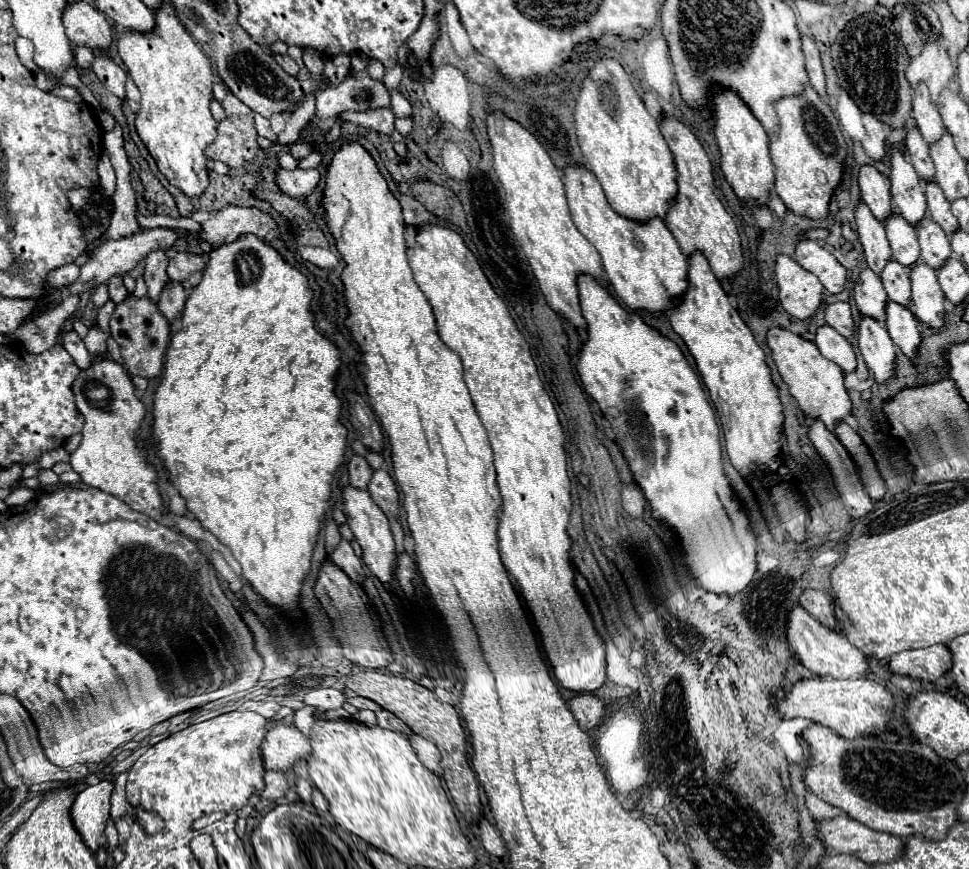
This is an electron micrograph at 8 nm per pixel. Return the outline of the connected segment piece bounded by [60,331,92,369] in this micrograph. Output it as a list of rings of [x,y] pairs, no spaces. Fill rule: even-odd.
[[[66,331],[66,333],[62,333],[60,343],[62,343],[62,347],[70,353],[70,357],[76,361],[76,365],[78,365],[80,369],[90,367],[92,355],[90,355],[88,349],[84,347],[84,343],[82,343],[82,339],[76,335],[76,331]]]

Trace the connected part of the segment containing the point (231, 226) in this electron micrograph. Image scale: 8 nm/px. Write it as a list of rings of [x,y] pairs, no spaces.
[[[230,205],[222,211],[210,213],[210,219],[200,223],[198,237],[202,241],[208,241],[212,247],[220,247],[248,233],[254,233],[262,239],[272,229],[276,229],[276,223],[272,221],[270,215],[262,213],[260,209]]]

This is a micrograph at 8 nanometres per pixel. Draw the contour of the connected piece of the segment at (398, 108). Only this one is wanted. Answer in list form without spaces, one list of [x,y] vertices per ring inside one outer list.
[[[396,89],[390,93],[390,105],[392,105],[396,117],[410,117],[410,115],[412,115],[410,103],[408,103],[408,101],[400,95],[400,91],[396,91]]]

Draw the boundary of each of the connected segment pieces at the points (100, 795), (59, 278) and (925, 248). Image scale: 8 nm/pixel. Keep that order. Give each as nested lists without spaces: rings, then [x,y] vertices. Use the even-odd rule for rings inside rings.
[[[100,781],[98,785],[88,785],[78,793],[72,805],[72,819],[86,841],[86,845],[96,851],[106,845],[106,821],[110,819],[110,793],[114,791],[112,781]]]
[[[74,263],[66,265],[66,267],[58,267],[46,275],[46,285],[58,289],[58,287],[74,283],[78,279],[78,275],[80,275],[80,269]]]
[[[928,217],[918,221],[916,233],[918,233],[920,249],[922,249],[920,259],[926,261],[930,267],[938,269],[952,255],[952,247],[950,247],[948,235],[942,231],[942,227],[938,223],[934,223]]]

